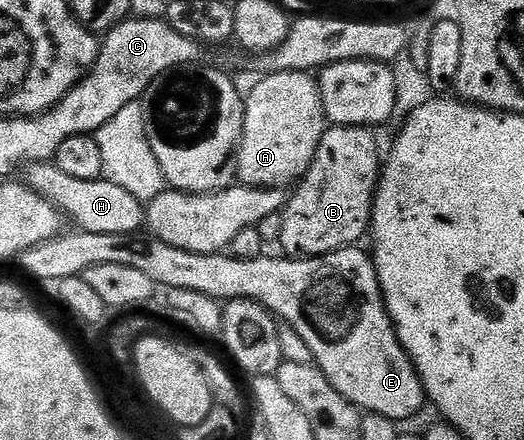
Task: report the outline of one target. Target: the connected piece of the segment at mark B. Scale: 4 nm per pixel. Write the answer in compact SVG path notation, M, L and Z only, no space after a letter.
M332 125L325 128L322 139L318 143L318 151L314 151L314 159L310 163L310 167L304 172L298 184L295 186L294 192L289 196L287 203L284 204L281 219L281 231L278 238L278 245L281 245L283 252L289 257L325 257L328 253L333 253L339 249L356 247L361 244L360 240L365 240L366 234L369 232L372 223L372 198L376 195L376 183L378 174L382 169L382 149L380 153L380 145L376 142L376 137L371 128L363 125Z

